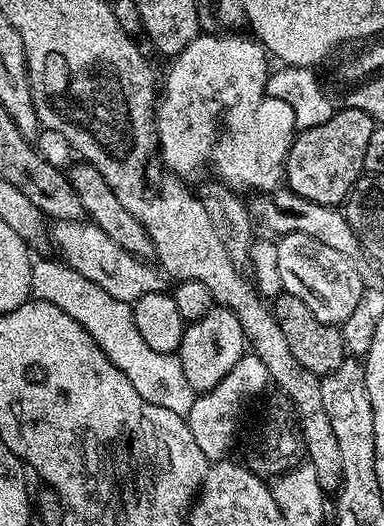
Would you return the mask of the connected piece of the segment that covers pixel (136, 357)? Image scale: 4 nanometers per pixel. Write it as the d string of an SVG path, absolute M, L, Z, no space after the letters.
M54 258L33 261L30 286L33 299L48 301L51 305L58 306L60 310L64 310L76 322L83 325L94 338L96 345L126 374L130 384L142 398L170 410L171 413L185 418L188 416L196 393L186 380L179 355L159 354L143 341L138 326L134 324L132 305L114 298L97 283L82 278L73 268Z

